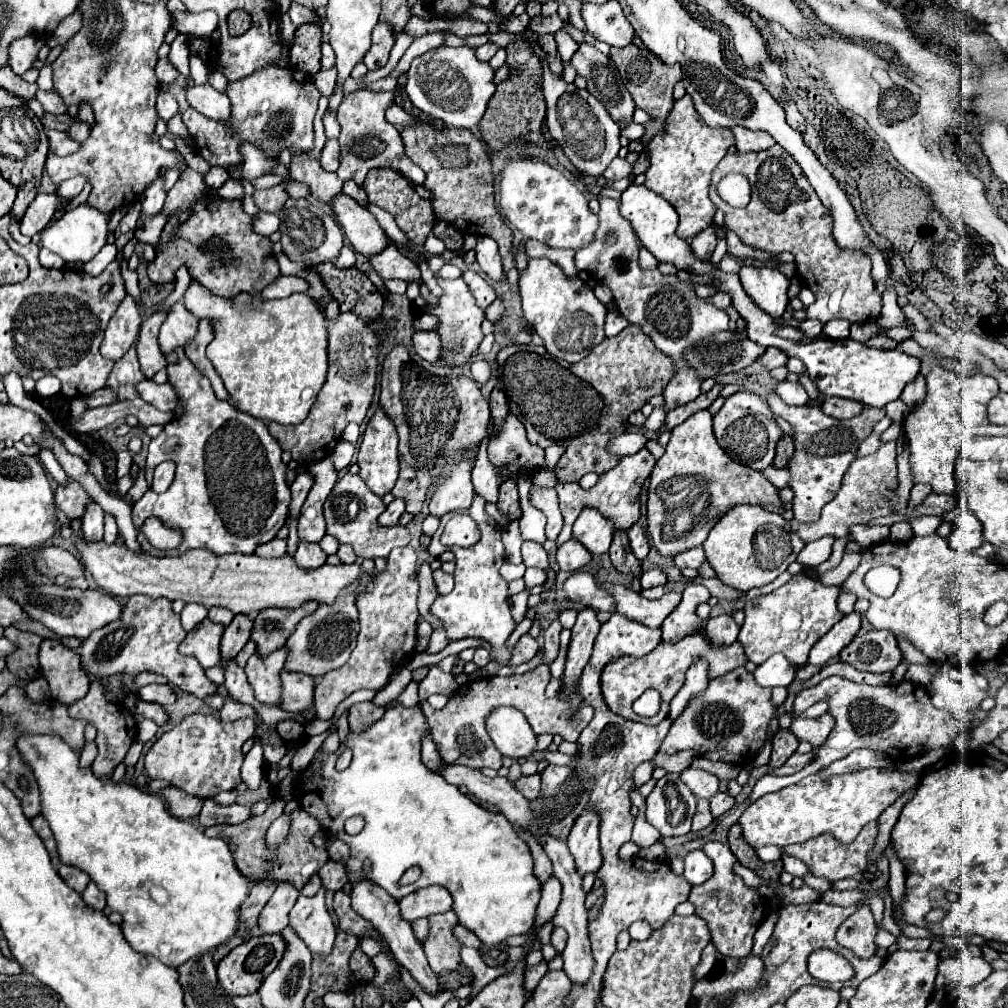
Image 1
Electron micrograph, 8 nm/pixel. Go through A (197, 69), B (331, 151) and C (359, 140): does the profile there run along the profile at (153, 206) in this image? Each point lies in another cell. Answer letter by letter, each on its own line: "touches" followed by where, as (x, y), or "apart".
A: apart
B: apart
C: apart

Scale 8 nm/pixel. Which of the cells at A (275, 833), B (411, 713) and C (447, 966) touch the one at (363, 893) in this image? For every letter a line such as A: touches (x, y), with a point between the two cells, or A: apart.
A: apart
B: touches (378, 886)
C: touches (428, 961)

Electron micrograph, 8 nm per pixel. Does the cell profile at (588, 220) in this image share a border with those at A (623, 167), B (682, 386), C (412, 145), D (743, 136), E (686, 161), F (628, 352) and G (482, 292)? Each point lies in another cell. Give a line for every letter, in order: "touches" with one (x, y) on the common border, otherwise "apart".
A: apart
B: touches (595, 234)
C: touches (500, 211)
D: apart
E: apart
F: apart
G: apart

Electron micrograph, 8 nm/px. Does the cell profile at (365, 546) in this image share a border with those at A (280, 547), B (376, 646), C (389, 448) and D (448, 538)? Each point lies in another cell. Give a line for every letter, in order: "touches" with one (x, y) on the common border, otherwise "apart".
A: apart
B: touches (395, 548)
C: touches (368, 487)
D: apart

